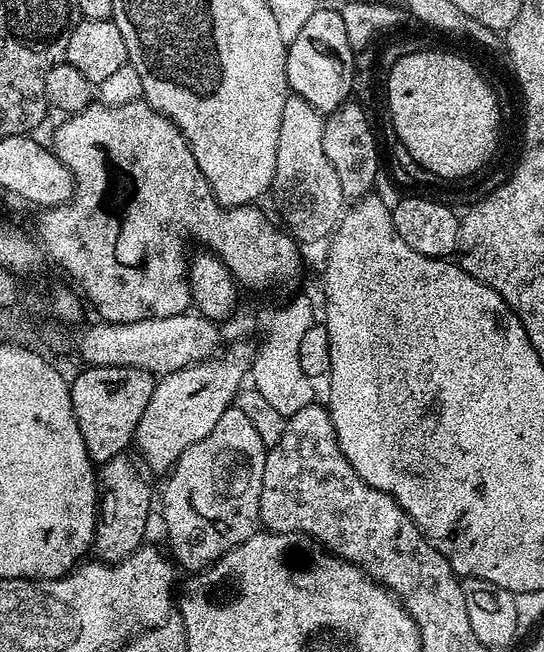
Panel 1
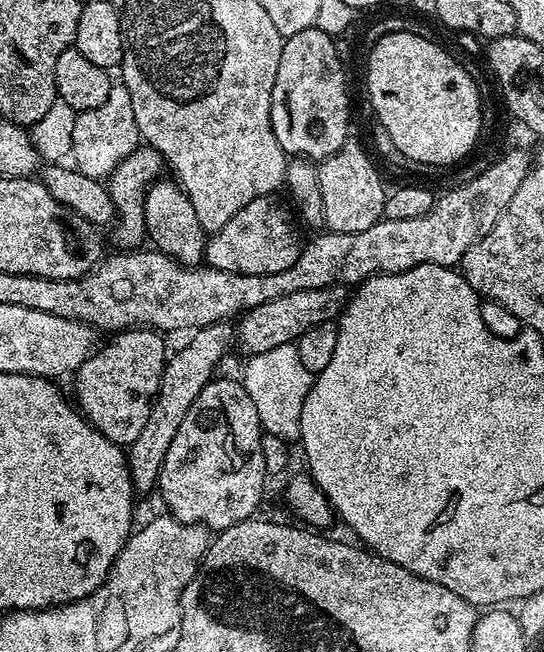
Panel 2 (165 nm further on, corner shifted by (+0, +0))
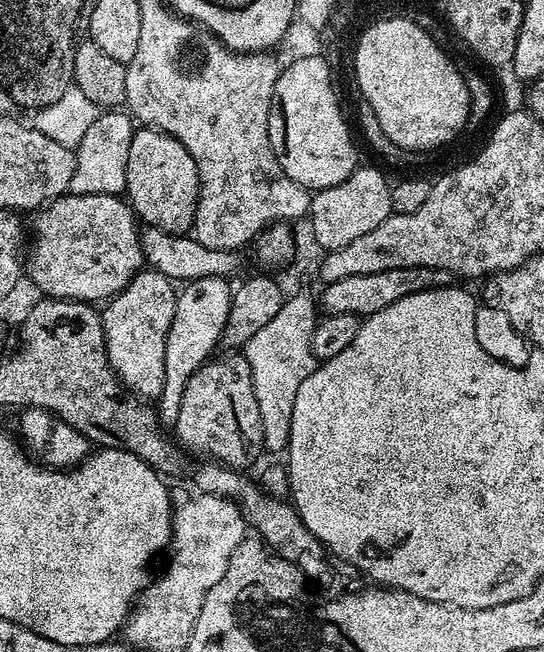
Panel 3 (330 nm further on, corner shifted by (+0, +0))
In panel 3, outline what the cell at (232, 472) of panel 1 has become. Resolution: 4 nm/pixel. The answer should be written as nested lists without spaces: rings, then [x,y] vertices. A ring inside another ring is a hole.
[[[242,354],[224,355],[228,356],[209,358],[186,382],[174,436],[189,453],[208,452],[204,454],[211,459],[244,470],[264,448],[262,414],[258,414],[258,398],[254,398],[250,362]]]

